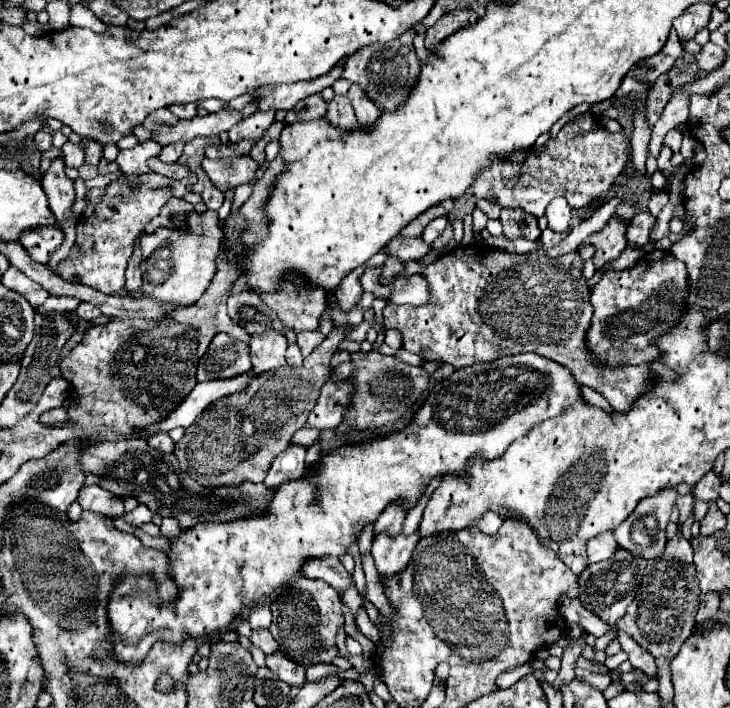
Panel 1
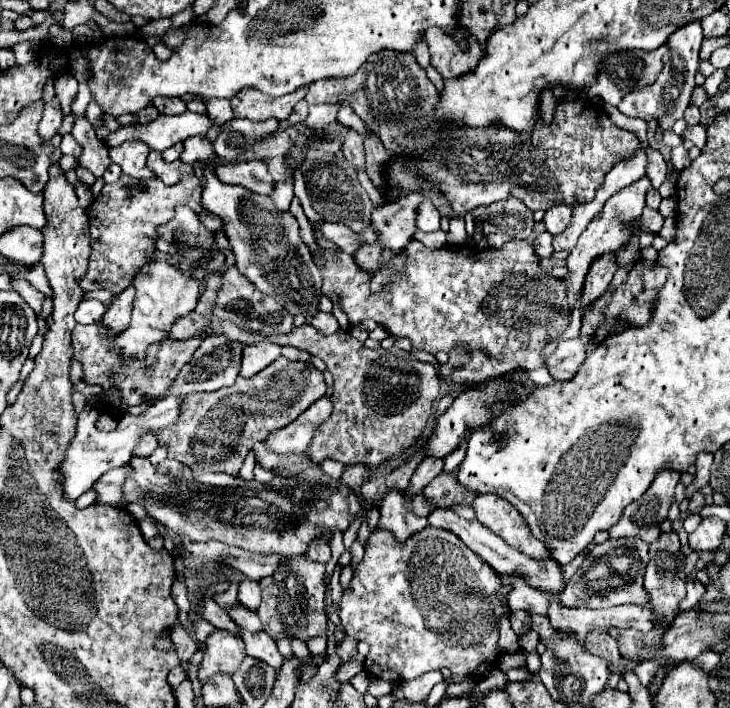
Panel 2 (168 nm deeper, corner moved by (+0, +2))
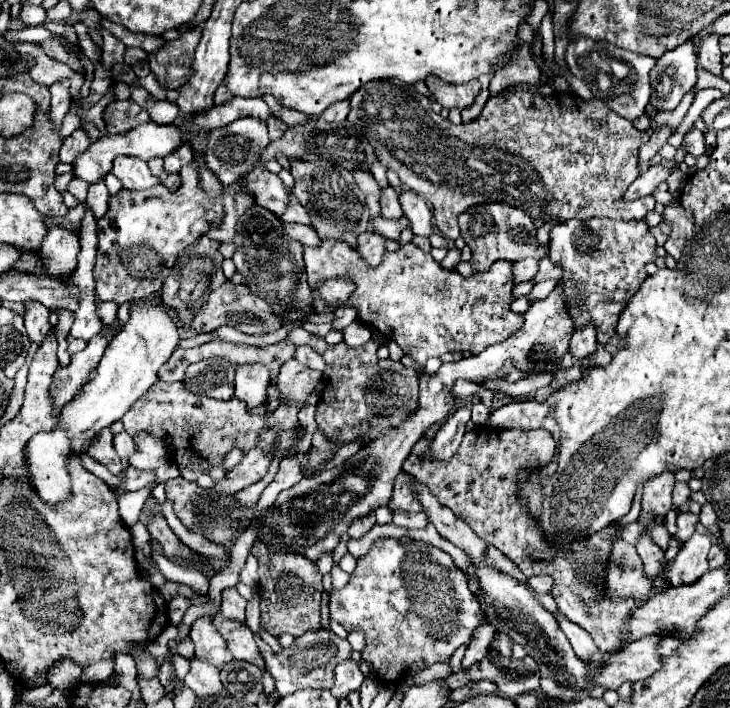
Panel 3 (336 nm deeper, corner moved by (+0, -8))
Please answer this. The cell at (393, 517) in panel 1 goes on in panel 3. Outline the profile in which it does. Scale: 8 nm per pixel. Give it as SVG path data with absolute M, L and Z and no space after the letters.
M464 402L440 426L440 430L436 432L434 442L432 442L432 454L436 458L450 458L458 450L462 436L466 432L466 422L470 420L470 412L472 412L472 402Z

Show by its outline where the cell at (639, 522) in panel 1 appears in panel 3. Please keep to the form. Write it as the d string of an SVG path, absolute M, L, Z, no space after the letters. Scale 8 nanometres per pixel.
M662 472L644 484L642 512L638 518L640 524L644 522L652 524L654 516L666 516L666 512L672 510L672 488L674 488L672 472Z

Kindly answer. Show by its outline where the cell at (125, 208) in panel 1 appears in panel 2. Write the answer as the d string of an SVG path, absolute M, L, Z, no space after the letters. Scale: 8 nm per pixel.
M120 176L114 184L104 184L100 196L88 206L90 216L90 238L92 256L86 274L80 278L80 288L88 290L108 290L118 296L126 286L132 284L142 262L150 256L154 244L156 228L174 216L176 204L186 204L192 210L200 210L202 184L196 176L182 176L176 186L164 186L160 178L138 180L130 176Z

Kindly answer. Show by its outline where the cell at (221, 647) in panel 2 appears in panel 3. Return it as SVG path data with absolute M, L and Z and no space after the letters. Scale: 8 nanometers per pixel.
M200 616L200 618L192 624L190 638L192 638L194 644L196 644L196 656L202 658L202 660L206 660L206 662L210 662L212 666L222 668L224 662L230 662L230 660L232 660L232 658L230 658L230 652L226 650L226 642L222 642L220 632L218 632L218 630L214 628L214 624L212 624L212 616Z

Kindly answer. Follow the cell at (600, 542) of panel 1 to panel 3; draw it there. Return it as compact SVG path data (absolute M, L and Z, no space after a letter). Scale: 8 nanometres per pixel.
M530 576L530 578L528 578L528 586L530 586L532 590L540 592L540 594L548 592L548 590L552 588L552 584L554 584L554 580L552 580L550 576Z

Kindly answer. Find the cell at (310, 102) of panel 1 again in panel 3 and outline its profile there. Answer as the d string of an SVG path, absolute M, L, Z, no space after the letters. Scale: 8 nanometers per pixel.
M270 116L270 118L266 120L266 126L268 126L268 132L270 132L270 140L282 138L282 134L284 134L286 128L288 128L284 122L278 122L278 118L274 118L274 116Z

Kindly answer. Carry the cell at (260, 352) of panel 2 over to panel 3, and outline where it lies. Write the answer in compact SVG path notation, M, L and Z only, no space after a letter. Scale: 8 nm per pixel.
M242 366L236 370L234 398L246 402L248 408L256 408L266 400L270 372L266 366Z

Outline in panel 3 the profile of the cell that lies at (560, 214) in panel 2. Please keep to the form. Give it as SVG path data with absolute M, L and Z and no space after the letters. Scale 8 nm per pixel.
M572 218L550 232L550 260L558 262L564 270L562 296L566 312L574 322L574 330L592 324L598 334L598 344L610 354L616 354L624 346L624 340L616 334L618 318L648 278L644 266L656 262L656 258L656 240L648 232L644 220L622 222L610 218Z

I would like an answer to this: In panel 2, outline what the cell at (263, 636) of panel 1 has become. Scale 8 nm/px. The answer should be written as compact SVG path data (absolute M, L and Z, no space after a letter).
M236 606L236 608L230 610L228 614L230 614L230 616L234 618L234 622L236 622L238 626L242 626L244 630L248 630L248 632L262 632L262 622L260 622L260 618L258 618L256 612L250 612L248 608Z

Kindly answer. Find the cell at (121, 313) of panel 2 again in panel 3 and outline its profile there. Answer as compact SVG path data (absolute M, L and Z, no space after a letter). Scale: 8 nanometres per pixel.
M106 332L94 336L82 352L72 356L68 366L60 366L54 372L50 396L54 398L54 406L58 408L58 412L66 402L70 402L76 396L80 386L88 382L90 370L98 366L98 358L102 358L102 350L106 350L106 342L108 342L104 336Z

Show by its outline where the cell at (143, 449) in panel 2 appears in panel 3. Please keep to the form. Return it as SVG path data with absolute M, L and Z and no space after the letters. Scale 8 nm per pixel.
M126 432L116 434L112 442L114 442L114 448L116 448L116 452L118 452L118 456L120 456L122 460L128 460L128 456L134 452L132 436L130 436L130 434L126 434Z

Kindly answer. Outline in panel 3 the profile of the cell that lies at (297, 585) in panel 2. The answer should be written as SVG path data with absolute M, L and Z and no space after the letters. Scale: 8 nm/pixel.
M256 540L250 552L256 556L260 568L258 590L262 598L262 626L272 634L280 636L284 632L292 636L302 636L306 630L314 630L320 624L320 604L322 604L322 574L308 558L300 554L272 554L266 544Z

